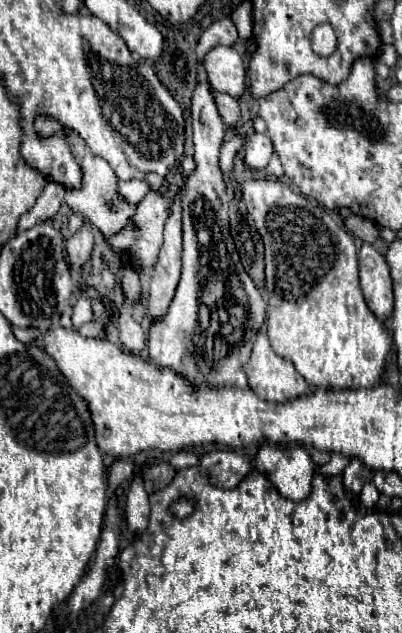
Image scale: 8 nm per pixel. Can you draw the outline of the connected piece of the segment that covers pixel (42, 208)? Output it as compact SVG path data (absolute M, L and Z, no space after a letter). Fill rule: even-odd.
M48 182L44 192L38 196L34 208L28 210L24 216L20 216L18 232L26 230L26 228L34 228L38 222L50 220L60 210L60 206L64 202L64 194L66 194L66 188L62 184Z

